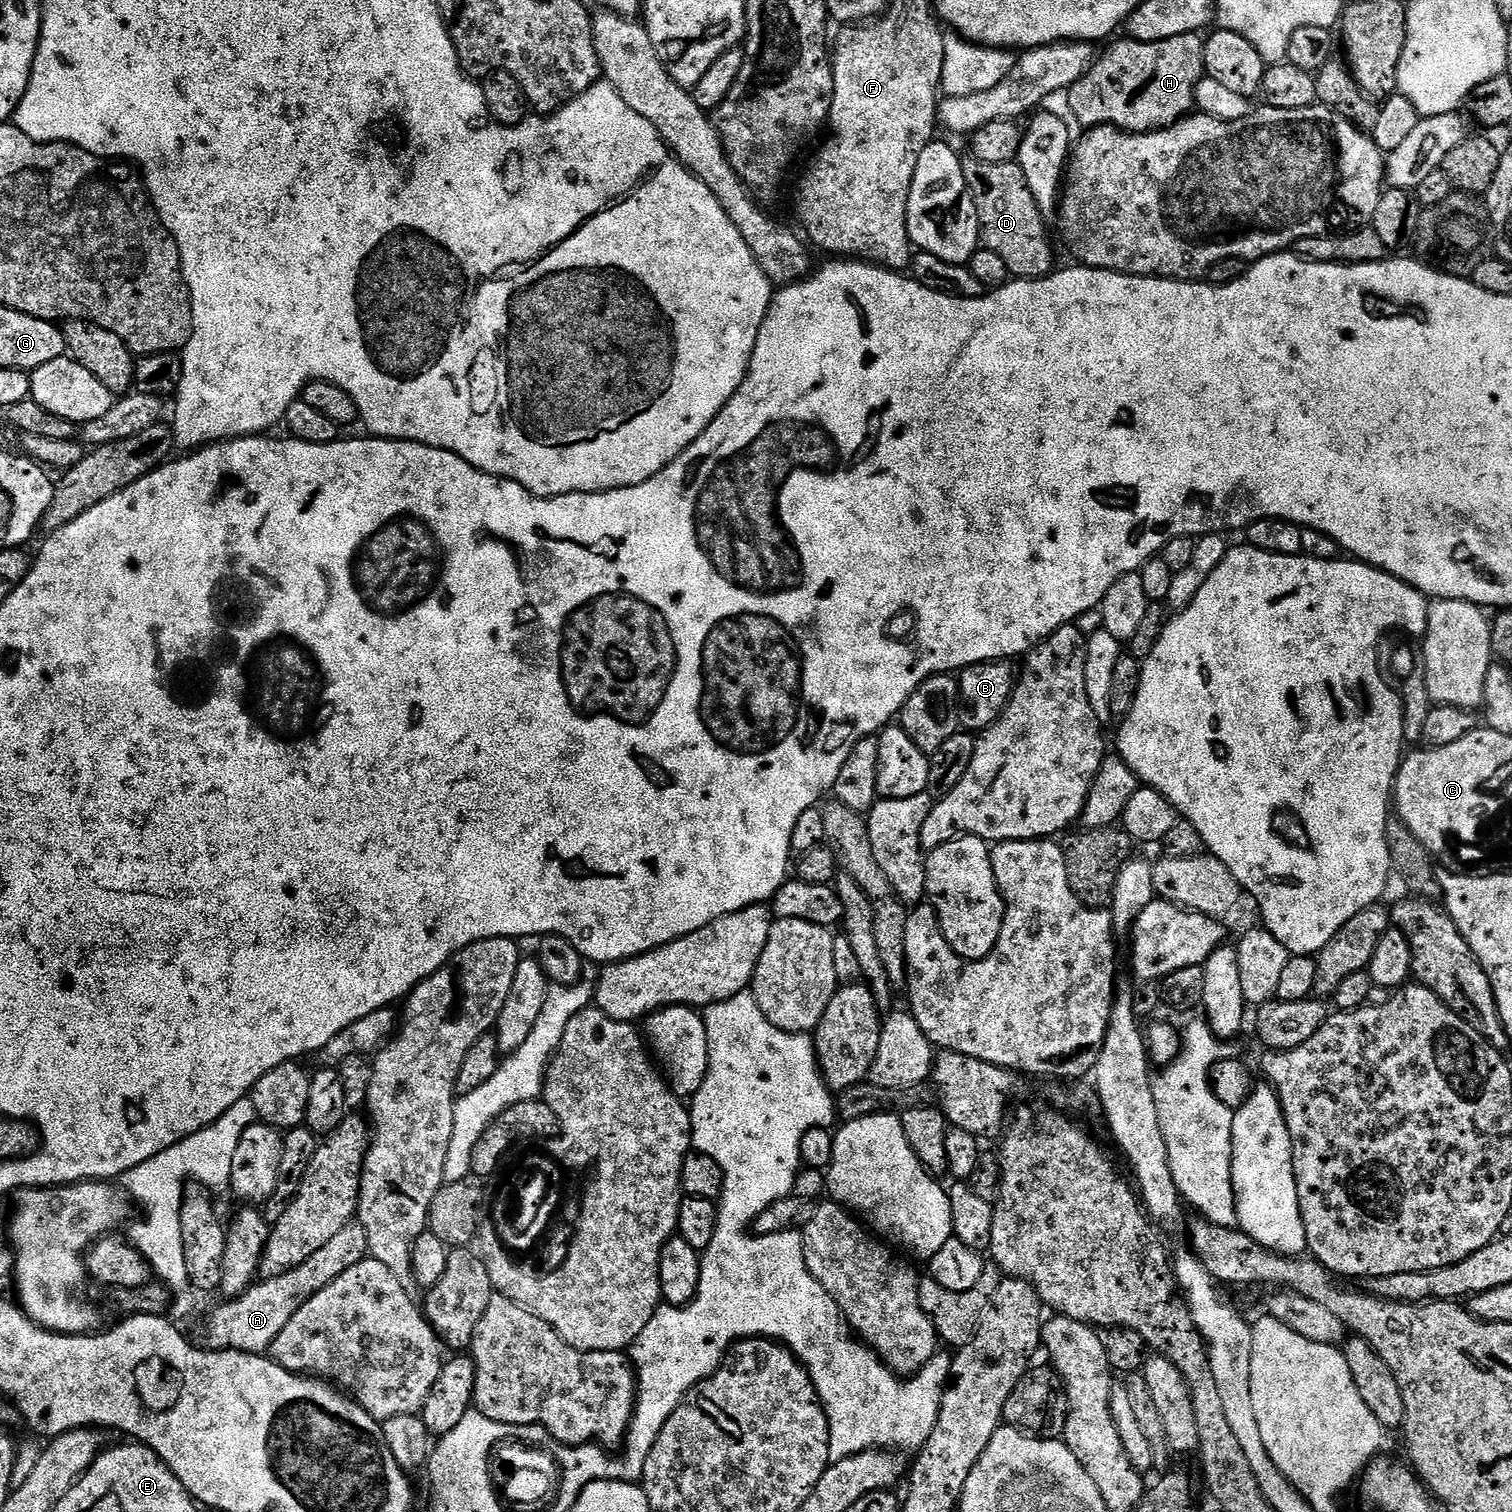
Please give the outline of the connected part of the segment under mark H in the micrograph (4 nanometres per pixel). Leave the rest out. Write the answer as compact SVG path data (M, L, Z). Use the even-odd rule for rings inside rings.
M1199 32L1178 34L1178 38L1166 38L1162 42L1142 42L1123 38L1117 44L1109 43L1104 53L1097 55L1092 67L1082 78L1078 78L1067 89L1074 118L1078 118L1081 129L1096 128L1099 124L1112 124L1124 132L1156 132L1159 128L1169 128L1183 120L1196 108L1196 87L1203 80L1204 41Z

